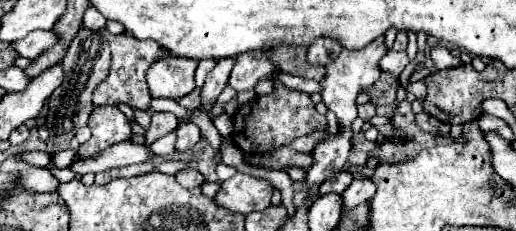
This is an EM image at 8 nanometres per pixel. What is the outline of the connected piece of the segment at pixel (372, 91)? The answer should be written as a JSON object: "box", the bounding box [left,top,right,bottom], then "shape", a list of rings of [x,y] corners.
{"box":[364,71,400,105],"shape":[[[382,71],[380,79],[372,87],[364,89],[364,93],[370,97],[374,105],[392,105],[396,101],[398,85],[400,85],[400,79],[396,75]]]}

